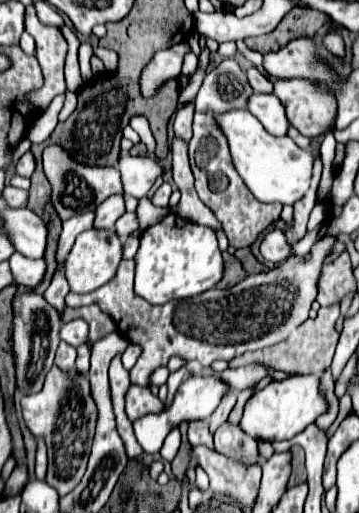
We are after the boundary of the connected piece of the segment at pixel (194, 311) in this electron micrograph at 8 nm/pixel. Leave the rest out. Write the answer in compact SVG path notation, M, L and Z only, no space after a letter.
M324 236L312 246L308 256L288 258L268 272L250 274L230 290L222 292L220 288L214 288L198 298L162 306L154 306L134 292L134 260L122 260L114 280L90 294L70 292L66 304L72 308L98 304L100 310L112 316L120 334L142 346L142 354L130 370L130 380L136 386L150 386L152 372L166 366L172 356L180 356L186 362L198 360L202 366L210 366L214 360L232 360L248 350L272 346L288 338L288 334L308 318L310 306L318 296L322 268L334 250L334 244L336 238Z

